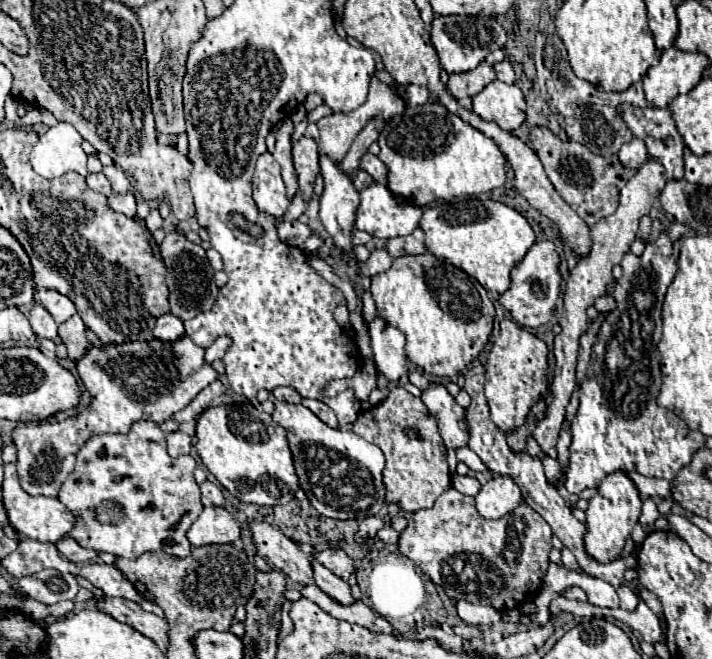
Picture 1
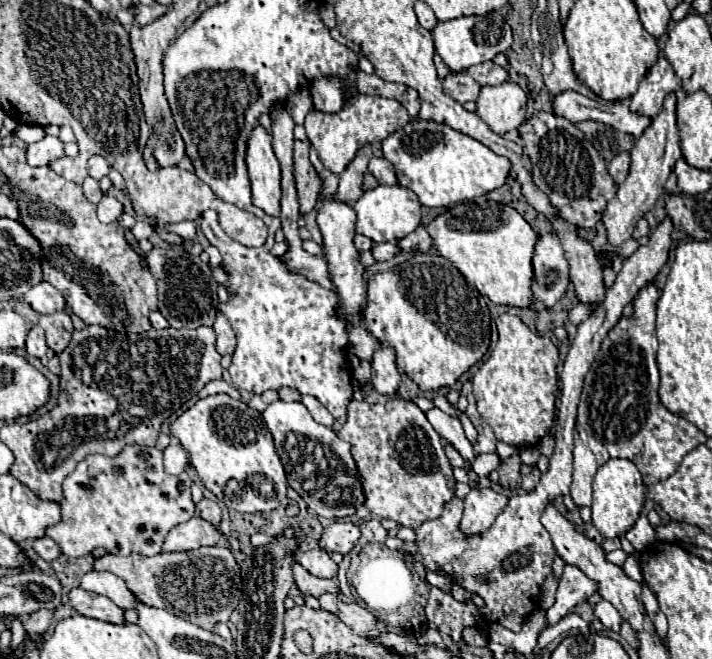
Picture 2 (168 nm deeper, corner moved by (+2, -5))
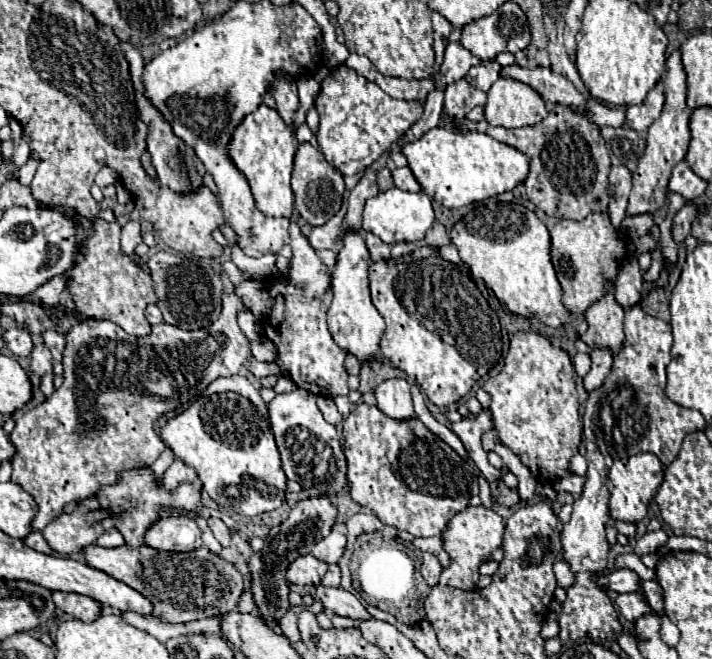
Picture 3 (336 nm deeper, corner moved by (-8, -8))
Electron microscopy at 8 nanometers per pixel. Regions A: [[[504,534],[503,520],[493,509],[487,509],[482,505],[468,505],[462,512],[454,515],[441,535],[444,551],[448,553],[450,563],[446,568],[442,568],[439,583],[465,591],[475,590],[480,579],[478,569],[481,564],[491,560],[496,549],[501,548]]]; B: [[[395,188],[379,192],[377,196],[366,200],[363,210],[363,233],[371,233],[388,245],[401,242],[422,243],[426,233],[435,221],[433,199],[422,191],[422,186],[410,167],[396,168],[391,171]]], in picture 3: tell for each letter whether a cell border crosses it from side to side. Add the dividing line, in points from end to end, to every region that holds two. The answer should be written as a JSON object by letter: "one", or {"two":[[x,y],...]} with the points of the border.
{"A":"one","B":{"two":[[395,188],[399,187],[413,192],[423,191]]}}

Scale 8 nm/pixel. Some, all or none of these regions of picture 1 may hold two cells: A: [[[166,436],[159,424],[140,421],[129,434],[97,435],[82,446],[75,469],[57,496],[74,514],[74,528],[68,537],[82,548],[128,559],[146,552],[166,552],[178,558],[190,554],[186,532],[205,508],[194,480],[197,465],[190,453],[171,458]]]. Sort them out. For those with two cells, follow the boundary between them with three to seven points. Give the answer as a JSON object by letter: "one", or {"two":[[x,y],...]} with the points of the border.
{"A":"one"}

